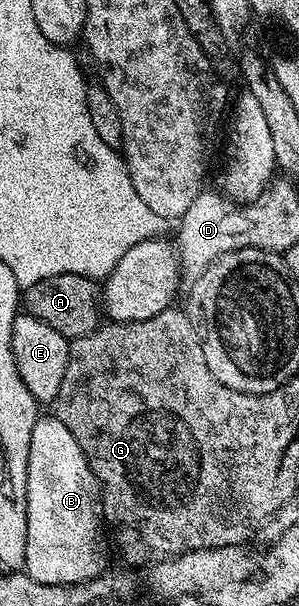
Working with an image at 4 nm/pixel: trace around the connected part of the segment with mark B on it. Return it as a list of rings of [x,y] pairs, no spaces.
[[[54,414],[41,415],[34,426],[34,434],[30,434],[28,481],[26,482],[26,558],[24,559],[23,571],[30,578],[47,584],[85,584],[95,576],[101,576],[109,567],[108,548],[110,552],[110,540],[106,535],[104,502],[100,494],[100,484],[86,462],[86,454],[82,454],[82,446],[78,446],[78,442],[74,442],[74,434],[70,434],[70,430],[66,430],[66,426],[62,426],[58,417]]]

